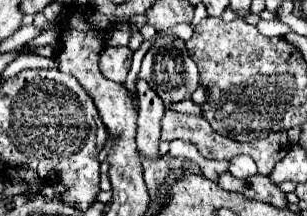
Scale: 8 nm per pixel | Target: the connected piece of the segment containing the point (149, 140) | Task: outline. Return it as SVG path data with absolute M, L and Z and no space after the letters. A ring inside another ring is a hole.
M147 83L137 85L139 93L139 119L137 119L137 147L139 153L151 161L159 159L159 137L161 137L161 117L165 105L157 99L155 91Z

